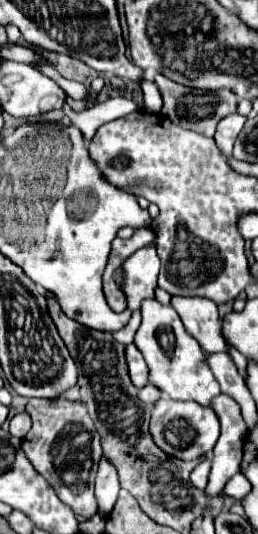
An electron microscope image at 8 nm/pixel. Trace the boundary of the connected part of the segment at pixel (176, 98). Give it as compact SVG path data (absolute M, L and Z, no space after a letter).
M155 75L155 85L159 87L161 95L163 95L163 115L167 115L173 123L179 123L181 127L187 127L191 131L197 131L197 133L203 133L203 135L213 135L215 133L215 127L217 123L235 113L237 111L237 95L227 91L227 89L219 89L215 93L197 93L195 89L191 87L185 87L185 85L179 85L163 75Z

